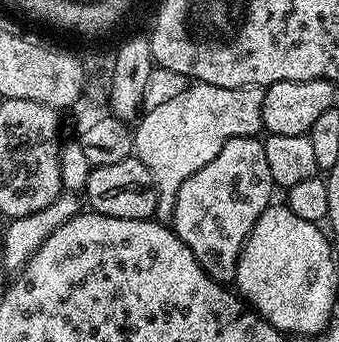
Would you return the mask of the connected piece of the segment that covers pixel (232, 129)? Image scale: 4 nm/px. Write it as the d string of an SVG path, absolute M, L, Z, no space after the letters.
M197 82L191 83L189 86L191 88L186 88L183 92L178 92L175 96L160 101L150 113L147 111L137 121L134 128L136 158L141 164L148 166L148 170L152 174L154 185L158 191L156 216L162 222L169 221L173 217L176 194L180 190L180 186L184 186L184 182L192 174L196 174L196 170L200 170L200 166L208 166L208 162L212 162L212 158L216 158L216 154L220 154L224 142L228 142L233 136L261 133L264 128L266 94L261 87L221 88Z

